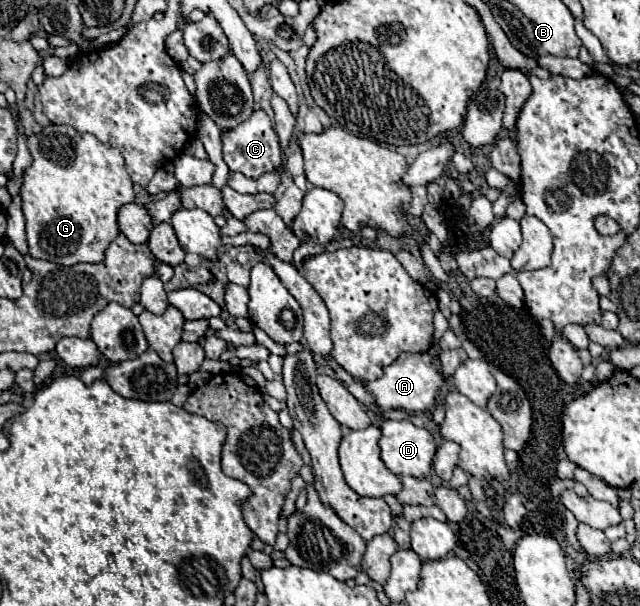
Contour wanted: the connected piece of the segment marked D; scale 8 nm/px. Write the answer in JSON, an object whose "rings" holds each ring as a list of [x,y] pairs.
{"rings":[[[386,420],[382,426],[382,460],[396,476],[426,478],[436,454],[434,436],[408,420]]]}

